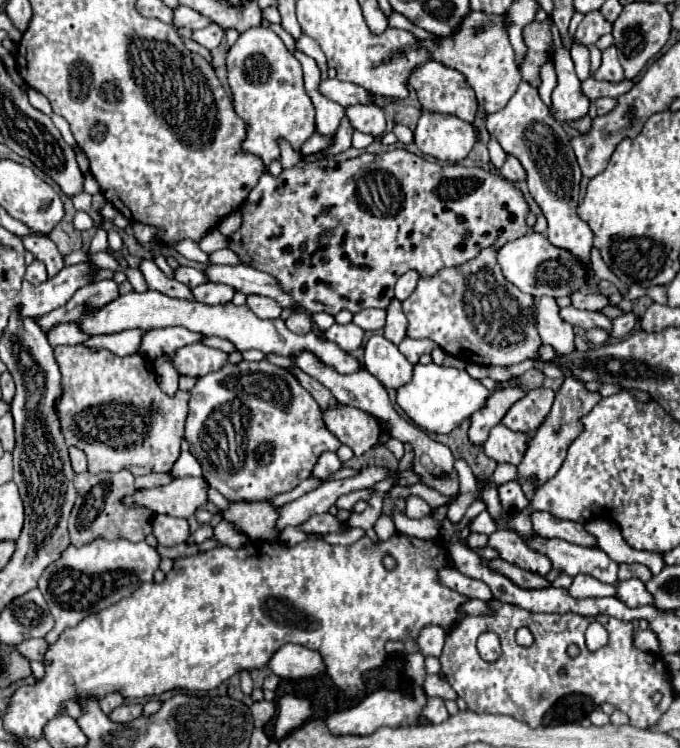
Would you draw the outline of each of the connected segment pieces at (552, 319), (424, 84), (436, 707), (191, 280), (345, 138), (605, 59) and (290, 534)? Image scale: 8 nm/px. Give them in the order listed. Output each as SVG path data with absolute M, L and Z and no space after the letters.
M536 297L538 309L538 333L544 345L550 345L558 355L568 355L574 351L574 331L572 325L566 323L558 315L558 305L552 297Z
M426 61L424 65L418 65L410 73L408 85L414 87L422 109L438 111L438 113L444 113L444 115L458 115L462 121L468 121L468 123L474 121L476 111L478 111L476 95L474 95L472 87L466 83L466 79L460 71L444 67L442 63L436 63L436 61Z
M430 697L428 703L426 703L426 707L422 709L422 715L428 721L432 721L432 723L444 723L450 717L448 711L446 711L444 699L440 699L440 697Z
M180 267L180 269L176 271L176 279L178 279L180 283L188 285L188 287L196 287L196 285L202 285L202 283L208 281L208 277L206 277L202 271L192 269L192 267Z
M344 117L344 119L340 121L338 131L336 131L334 143L332 143L328 149L320 151L320 153L340 153L340 151L346 151L346 149L350 147L350 141L352 141L352 131L354 131L354 127L352 127L350 121Z
M614 47L602 51L602 65L592 73L592 77L598 81L622 81L624 79L622 65L618 63Z
M286 527L286 529L282 531L282 535L280 535L280 541L286 543L286 545L296 545L296 543L304 541L306 537L308 537L308 535L302 533L302 531L298 531L296 527Z

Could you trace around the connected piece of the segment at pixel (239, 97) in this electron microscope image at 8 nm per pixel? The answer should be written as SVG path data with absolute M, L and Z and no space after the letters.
M250 27L250 31L244 31L230 47L226 65L228 83L234 95L234 111L248 125L248 137L242 143L242 149L260 155L266 165L280 159L280 137L300 151L302 143L314 133L314 105L304 91L302 67L298 59L286 51L282 39L272 29Z

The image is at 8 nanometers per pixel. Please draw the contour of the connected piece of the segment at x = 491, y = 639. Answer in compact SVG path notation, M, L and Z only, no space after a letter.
M484 631L480 637L478 637L478 653L482 655L482 659L486 659L488 663L492 661L498 661L498 655L502 655L502 649L500 649L500 639L494 631Z

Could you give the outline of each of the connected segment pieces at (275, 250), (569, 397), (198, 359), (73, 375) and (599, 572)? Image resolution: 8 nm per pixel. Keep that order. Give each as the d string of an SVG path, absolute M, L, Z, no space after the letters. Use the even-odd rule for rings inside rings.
M392 149L392 151L386 151L382 155L362 153L362 155L348 159L348 161L342 161L342 163L336 163L330 159L318 159L312 163L312 161L302 159L292 169L282 169L282 173L278 177L272 177L268 171L260 177L258 185L248 195L246 209L242 213L240 229L228 237L228 249L232 249L238 255L242 265L248 265L248 267L254 267L258 271L272 275L280 283L282 291L290 293L294 303L298 303L308 313L324 311L324 313L336 315L342 309L348 309L350 313L358 313L358 311L368 309L368 307L386 309L390 305L390 301L394 299L394 285L396 285L398 277L404 275L406 271L418 271L420 277L432 277L440 269L460 267L462 263L468 263L486 247L500 249L508 241L514 241L514 239L526 235L528 233L528 225L526 225L528 211L530 211L530 207L528 207L522 191L518 187L514 187L510 181L506 181L504 177L490 173L490 171L484 171L480 167L432 163L432 161L426 161L426 159L406 151L406 149Z
M568 377L564 379L562 387L558 389L556 393L556 401L554 401L554 407L550 411L550 415L546 417L546 421L542 423L542 427L534 433L534 437L530 439L528 443L528 449L524 453L524 459L522 463L518 465L518 483L522 485L522 491L524 495L530 499L536 491L538 485L542 485L544 481L548 481L550 477L556 475L556 471L560 469L564 457L566 457L566 451L570 447L570 443L582 433L582 423L580 419L592 411L592 407L602 399L600 393L590 393L580 381ZM530 477L536 477L536 481L532 481Z
M194 343L194 345L180 347L172 359L180 375L202 377L206 373L218 371L220 367L224 367L228 363L228 353L206 347L202 343Z
M60 345L54 349L54 357L60 367L62 379L62 395L54 405L54 409L58 411L60 431L66 445L74 445L86 453L88 471L100 473L128 469L134 477L148 473L170 473L172 465L180 457L180 441L184 437L190 393L178 391L176 397L164 395L152 373L152 363L144 361L142 355L118 357L108 349L94 351L84 345Z
M536 535L526 541L532 549L550 557L552 567L560 569L566 575L588 573L602 583L614 585L618 581L618 563L614 563L602 549L598 547L580 547L574 543L566 543L562 539L544 539Z

